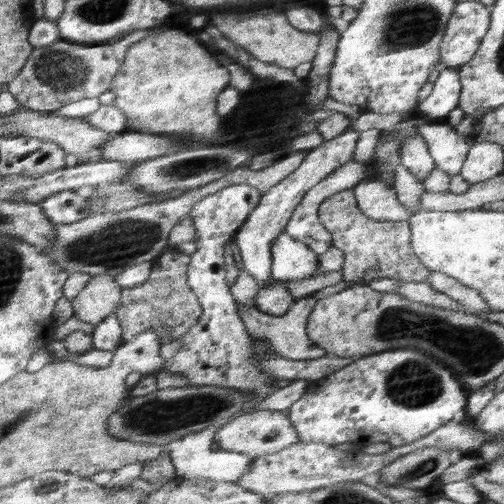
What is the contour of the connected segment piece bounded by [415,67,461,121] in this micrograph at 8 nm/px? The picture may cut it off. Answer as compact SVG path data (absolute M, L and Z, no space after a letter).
M442 67L430 95L424 101L418 100L415 109L435 121L446 121L448 114L459 107L460 92L461 80L458 69Z

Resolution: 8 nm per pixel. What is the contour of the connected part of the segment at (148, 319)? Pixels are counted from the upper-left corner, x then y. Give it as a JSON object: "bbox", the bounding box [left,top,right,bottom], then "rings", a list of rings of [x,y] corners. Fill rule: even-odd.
{"bbox":[116,248,204,343],"rings":[[[168,248],[152,265],[148,278],[141,280],[136,286],[121,288],[121,304],[116,315],[122,328],[122,343],[132,341],[146,329],[154,330],[158,340],[170,333],[176,338],[192,329],[201,318],[204,308],[197,295],[189,288],[188,270],[190,252],[181,248]]]}

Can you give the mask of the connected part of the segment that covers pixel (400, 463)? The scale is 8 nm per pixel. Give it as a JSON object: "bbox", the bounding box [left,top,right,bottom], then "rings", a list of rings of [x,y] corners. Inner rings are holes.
{"bbox":[378,445,451,494],"rings":[[[438,445],[410,452],[379,470],[378,487],[384,494],[389,494],[388,489],[396,485],[424,491],[451,466],[450,455],[448,449]]]}

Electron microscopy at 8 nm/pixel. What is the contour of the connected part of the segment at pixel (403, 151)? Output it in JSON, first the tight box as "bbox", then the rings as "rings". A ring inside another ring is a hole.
{"bbox":[400,136,437,183],"rings":[[[406,136],[400,146],[400,164],[414,174],[421,183],[437,168],[434,157],[429,153],[428,143],[420,136]]]}

